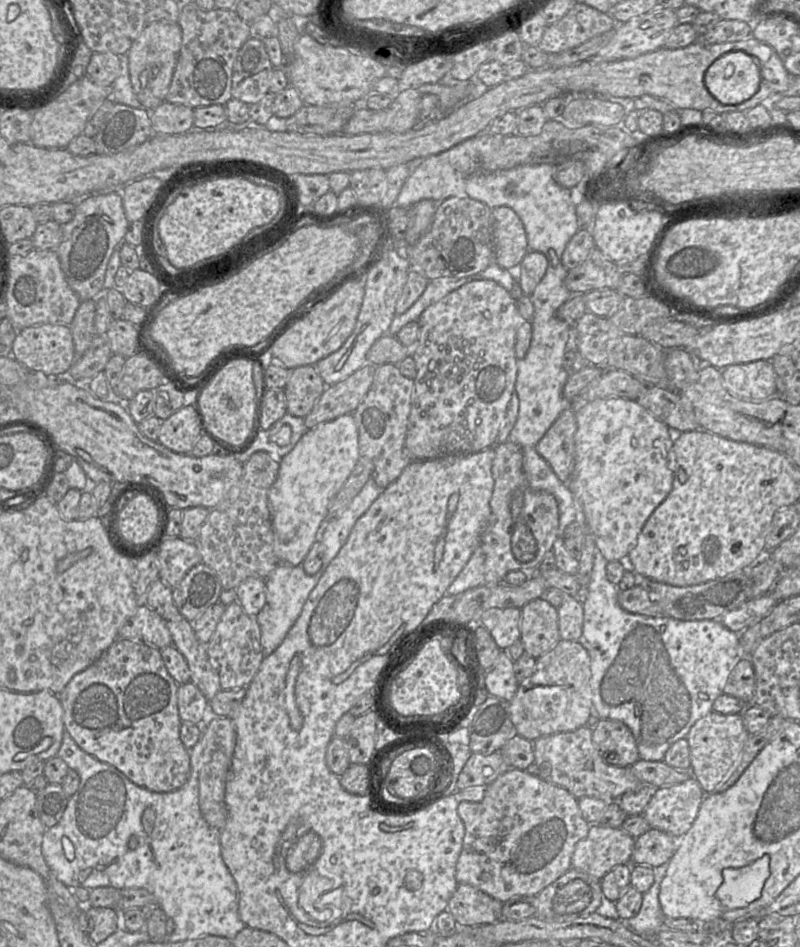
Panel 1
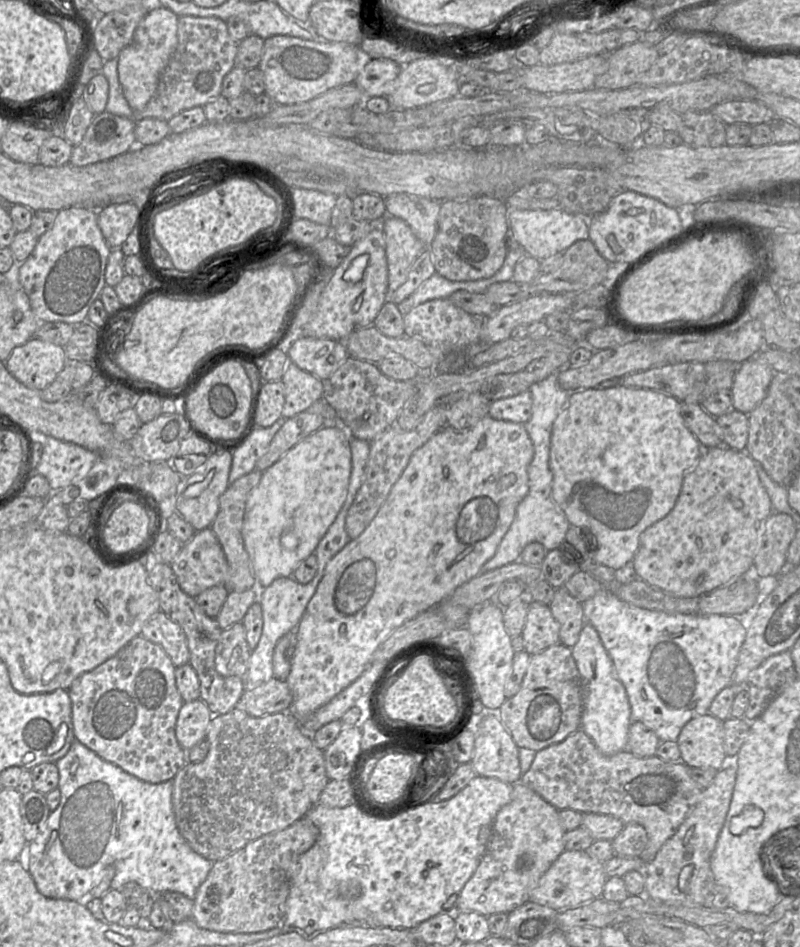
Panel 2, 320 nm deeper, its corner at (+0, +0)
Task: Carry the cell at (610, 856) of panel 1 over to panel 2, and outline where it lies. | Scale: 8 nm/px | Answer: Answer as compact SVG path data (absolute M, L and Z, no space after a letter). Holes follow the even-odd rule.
M564 851L542 875L530 894L530 902L544 905L560 912L578 908L602 896L608 877L604 863L590 857L586 851Z

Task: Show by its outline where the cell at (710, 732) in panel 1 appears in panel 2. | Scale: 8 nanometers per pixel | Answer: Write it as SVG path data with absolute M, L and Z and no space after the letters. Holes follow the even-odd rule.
M710 713L687 722L676 741L681 753L680 761L690 768L720 770L729 759L724 750L723 722Z

